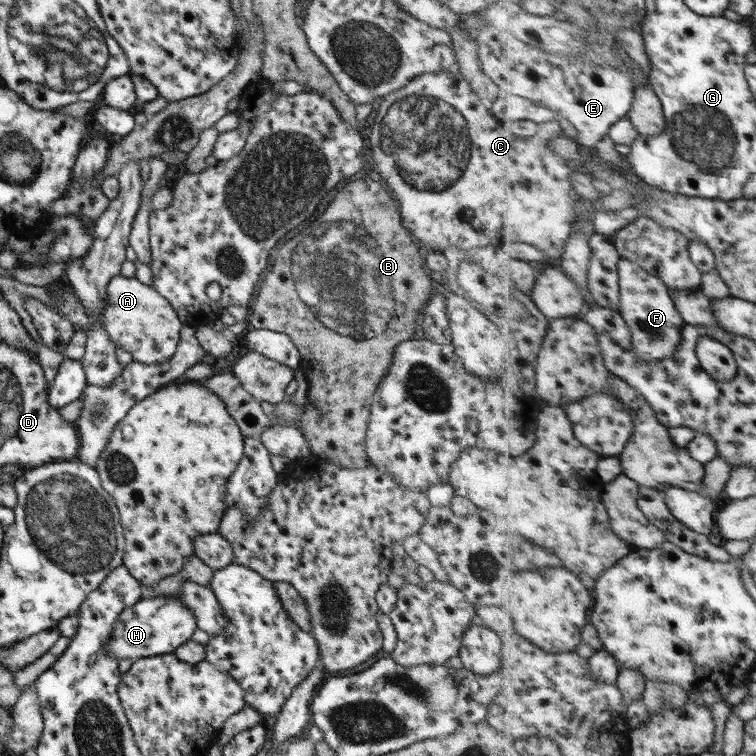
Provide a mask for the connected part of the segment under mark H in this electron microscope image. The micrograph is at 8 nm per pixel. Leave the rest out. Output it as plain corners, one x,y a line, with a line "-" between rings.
176,595
153,596
139,599
130,607
124,608
111,627
109,642
105,644
107,653
115,660
122,658
145,658
173,653
175,648
182,646
191,633
197,629
194,616

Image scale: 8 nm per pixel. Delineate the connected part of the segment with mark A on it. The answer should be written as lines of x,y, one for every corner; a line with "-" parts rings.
120,274
112,276
106,284
104,307
98,316
98,322
116,348
124,348
131,354
133,361
149,365
163,362
174,353
178,343
178,332
183,325
171,305
158,292
155,292
153,287
142,284
134,276
127,278

